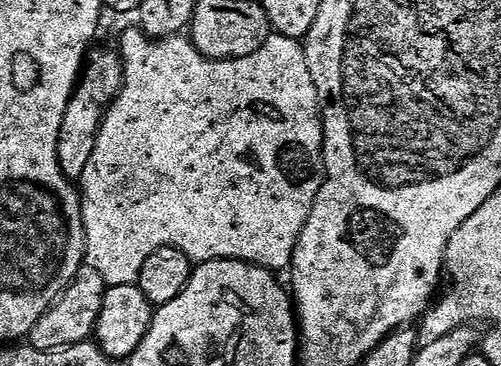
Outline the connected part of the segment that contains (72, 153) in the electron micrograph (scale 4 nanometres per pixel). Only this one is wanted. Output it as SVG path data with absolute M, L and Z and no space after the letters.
M115 50L95 51L87 56L86 66L72 93L72 100L66 105L66 117L62 117L62 129L58 133L58 161L62 165L62 173L73 181L82 177L90 161L90 153L94 153L104 112L124 84L124 67L120 64L119 54Z

